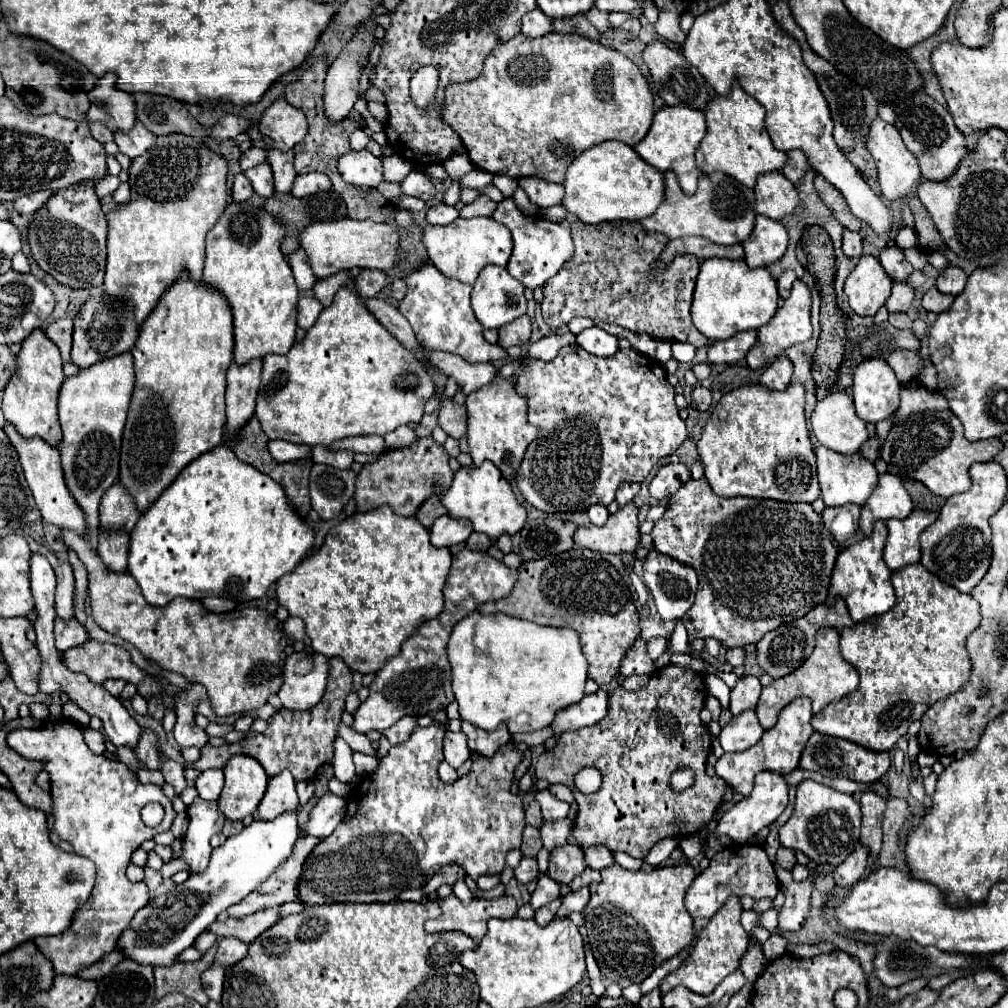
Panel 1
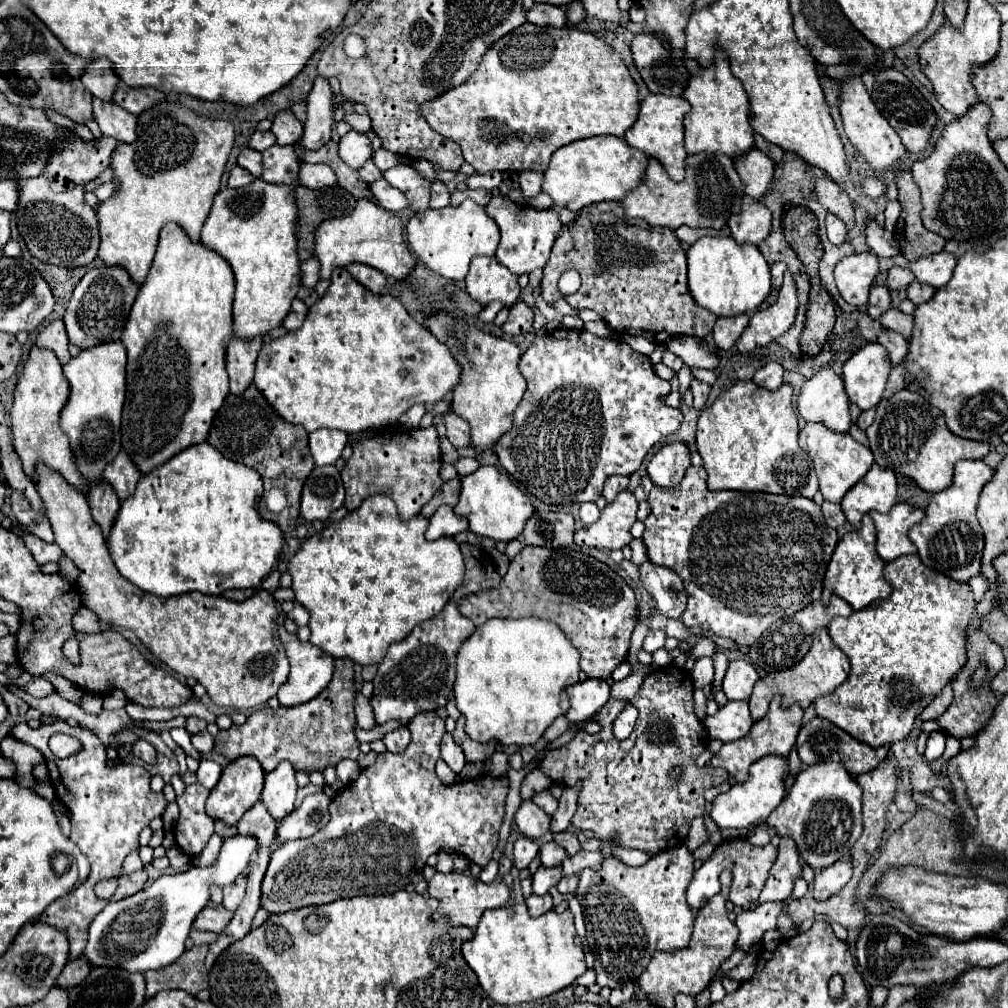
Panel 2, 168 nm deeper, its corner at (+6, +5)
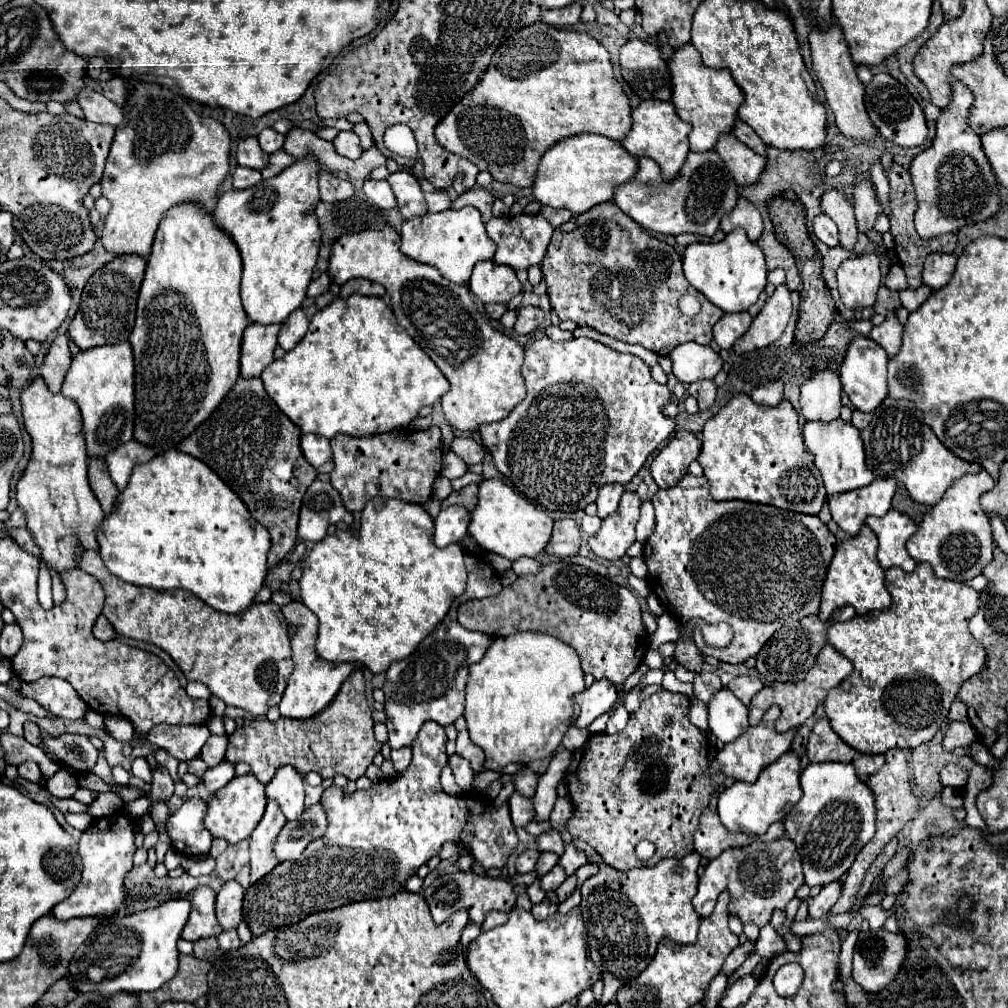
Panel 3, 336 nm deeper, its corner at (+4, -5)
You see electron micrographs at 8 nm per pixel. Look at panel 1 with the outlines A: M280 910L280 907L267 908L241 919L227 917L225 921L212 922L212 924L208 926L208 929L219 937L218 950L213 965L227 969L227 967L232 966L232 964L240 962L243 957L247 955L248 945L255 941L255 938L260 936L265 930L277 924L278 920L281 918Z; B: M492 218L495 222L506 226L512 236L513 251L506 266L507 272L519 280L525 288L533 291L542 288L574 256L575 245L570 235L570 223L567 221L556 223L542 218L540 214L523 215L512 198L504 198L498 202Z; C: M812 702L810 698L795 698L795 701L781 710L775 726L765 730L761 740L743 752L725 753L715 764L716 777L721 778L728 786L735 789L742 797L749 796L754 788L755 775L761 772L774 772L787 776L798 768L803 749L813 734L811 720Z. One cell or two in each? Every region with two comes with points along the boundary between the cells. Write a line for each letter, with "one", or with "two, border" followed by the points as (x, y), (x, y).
A: two, border (219, 939), (232, 936), (248, 944)
B: one
C: one

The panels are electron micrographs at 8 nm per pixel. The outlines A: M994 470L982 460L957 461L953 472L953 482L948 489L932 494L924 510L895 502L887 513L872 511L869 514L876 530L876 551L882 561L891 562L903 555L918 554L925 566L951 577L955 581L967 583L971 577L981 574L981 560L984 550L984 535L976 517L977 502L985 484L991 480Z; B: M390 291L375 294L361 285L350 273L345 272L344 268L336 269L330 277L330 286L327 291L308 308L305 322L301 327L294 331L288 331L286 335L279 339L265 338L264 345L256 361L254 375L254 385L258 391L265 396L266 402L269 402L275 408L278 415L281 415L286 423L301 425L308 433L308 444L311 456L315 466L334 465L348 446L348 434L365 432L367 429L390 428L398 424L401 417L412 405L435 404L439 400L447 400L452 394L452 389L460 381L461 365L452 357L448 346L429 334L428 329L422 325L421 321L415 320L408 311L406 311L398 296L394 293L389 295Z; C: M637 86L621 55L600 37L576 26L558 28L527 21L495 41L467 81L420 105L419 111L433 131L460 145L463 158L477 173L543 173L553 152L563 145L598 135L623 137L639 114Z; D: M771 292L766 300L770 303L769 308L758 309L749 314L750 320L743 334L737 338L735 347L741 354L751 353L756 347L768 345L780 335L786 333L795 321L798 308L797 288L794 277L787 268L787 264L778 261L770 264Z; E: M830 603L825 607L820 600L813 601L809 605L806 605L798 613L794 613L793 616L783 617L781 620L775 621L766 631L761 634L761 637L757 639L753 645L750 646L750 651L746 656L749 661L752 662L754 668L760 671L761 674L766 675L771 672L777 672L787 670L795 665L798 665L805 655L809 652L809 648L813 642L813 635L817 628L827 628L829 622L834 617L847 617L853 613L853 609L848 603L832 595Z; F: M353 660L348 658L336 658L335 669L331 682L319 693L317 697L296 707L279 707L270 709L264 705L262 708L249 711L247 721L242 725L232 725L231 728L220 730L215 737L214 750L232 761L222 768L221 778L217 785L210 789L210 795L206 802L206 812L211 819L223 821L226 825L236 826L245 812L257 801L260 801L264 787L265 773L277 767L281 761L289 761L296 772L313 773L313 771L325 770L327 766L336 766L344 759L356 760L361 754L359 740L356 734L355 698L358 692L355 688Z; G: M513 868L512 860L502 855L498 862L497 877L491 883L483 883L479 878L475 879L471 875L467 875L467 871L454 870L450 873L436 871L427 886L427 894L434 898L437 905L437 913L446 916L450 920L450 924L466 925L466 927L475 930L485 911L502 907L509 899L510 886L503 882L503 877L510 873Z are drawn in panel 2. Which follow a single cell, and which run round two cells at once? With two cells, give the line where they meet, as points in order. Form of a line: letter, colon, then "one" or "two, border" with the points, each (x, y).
A: two, border (924, 510), (922, 519), (907, 534), (915, 547), (916, 553)
B: two, border (308, 434), (312, 430), (321, 427), (342, 430), (347, 434)
C: one
D: two, border (787, 269), (783, 274), (777, 296), (770, 304)
E: one
F: two, border (232, 761), (237, 757), (250, 755), (260, 765), (264, 773)
G: one

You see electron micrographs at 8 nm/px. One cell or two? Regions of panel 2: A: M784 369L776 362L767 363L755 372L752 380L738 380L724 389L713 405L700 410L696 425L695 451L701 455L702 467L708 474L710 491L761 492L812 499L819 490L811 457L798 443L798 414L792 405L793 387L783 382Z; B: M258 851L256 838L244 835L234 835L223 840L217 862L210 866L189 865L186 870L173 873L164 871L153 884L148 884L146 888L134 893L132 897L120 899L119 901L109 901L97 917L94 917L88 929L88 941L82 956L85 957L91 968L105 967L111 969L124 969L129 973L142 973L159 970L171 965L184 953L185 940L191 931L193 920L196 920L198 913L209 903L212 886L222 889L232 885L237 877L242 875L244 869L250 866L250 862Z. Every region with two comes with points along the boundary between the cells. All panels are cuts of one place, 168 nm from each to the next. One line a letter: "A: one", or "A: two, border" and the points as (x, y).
A: two, border (751, 380), (758, 386), (769, 390), (776, 389), (784, 382)
B: one

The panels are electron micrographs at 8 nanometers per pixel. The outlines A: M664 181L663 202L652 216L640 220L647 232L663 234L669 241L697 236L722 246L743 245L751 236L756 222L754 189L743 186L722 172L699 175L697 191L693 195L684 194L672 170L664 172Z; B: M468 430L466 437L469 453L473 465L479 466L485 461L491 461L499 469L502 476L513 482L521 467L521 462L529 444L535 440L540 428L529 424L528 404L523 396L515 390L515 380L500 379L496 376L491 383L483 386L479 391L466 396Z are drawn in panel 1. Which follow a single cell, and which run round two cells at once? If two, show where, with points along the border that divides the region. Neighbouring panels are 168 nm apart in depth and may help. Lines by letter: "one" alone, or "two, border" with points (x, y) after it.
A: one
B: one

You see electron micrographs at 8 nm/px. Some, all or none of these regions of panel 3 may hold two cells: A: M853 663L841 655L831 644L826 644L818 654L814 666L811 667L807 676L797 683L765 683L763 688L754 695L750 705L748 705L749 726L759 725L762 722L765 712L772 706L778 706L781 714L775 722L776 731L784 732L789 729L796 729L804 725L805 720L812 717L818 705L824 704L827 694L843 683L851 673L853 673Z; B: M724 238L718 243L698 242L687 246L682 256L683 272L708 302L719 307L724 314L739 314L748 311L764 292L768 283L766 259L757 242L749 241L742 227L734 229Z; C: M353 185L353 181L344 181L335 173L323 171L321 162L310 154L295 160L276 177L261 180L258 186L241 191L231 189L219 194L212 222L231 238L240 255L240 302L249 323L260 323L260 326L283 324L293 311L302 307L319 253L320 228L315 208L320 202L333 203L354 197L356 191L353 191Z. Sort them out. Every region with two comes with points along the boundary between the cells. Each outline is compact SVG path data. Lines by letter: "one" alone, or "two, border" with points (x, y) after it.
A: one
B: one
C: two, border (322, 170), (317, 175), (318, 197), (320, 201)

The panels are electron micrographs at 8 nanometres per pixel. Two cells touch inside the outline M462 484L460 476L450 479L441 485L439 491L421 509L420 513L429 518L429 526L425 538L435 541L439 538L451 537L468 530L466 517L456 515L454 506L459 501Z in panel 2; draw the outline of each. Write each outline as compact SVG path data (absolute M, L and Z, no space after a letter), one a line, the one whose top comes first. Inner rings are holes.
M460 476L444 482L441 488L439 488L439 491L437 491L435 495L433 495L433 498L421 509L420 513L422 513L424 517L431 518L435 510L441 507L441 505L445 504L454 507L459 501L461 489Z
M441 505L429 518L429 526L425 532L425 538L435 541L439 538L451 537L468 530L466 517L456 515L454 507Z

